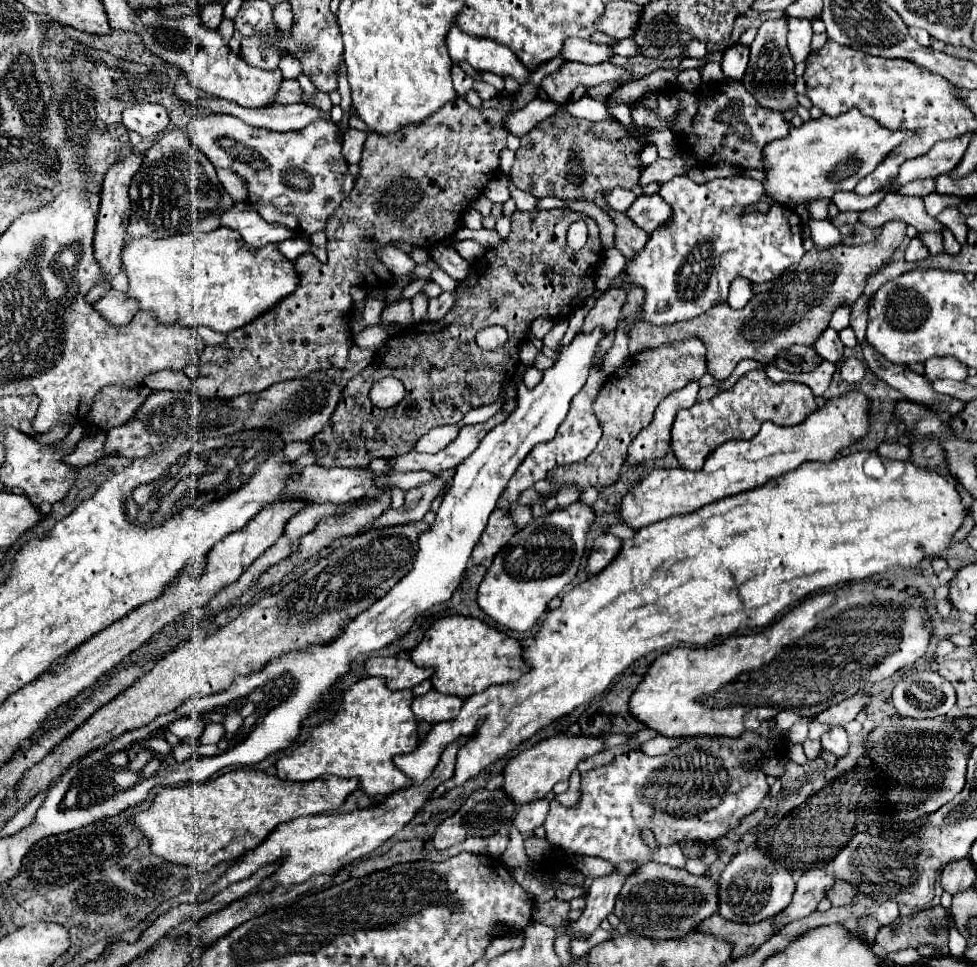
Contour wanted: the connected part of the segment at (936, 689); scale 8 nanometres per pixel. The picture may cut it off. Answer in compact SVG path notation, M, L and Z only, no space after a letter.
M913 672L893 688L893 704L901 716L937 718L955 706L955 690L939 672Z

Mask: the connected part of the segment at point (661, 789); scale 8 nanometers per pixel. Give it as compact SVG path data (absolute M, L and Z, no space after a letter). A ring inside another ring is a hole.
M771 718L771 720L761 722L761 726L759 726L757 730L747 730L747 732L743 732L739 738L723 738L723 736L721 736L721 738L691 738L689 742L681 744L679 748L675 748L675 750L671 750L671 752L667 752L667 754L663 754L663 756L655 756L655 758L643 754L641 750L615 756L611 764L581 774L581 798L579 798L579 802L577 802L575 806L565 808L559 800L551 800L551 808L549 808L549 814L547 814L545 824L543 824L543 828L547 830L547 842L553 846L553 852L557 852L557 850L561 848L561 852L563 852L563 854L569 854L569 856L573 856L573 854L597 854L597 856L603 856L605 860L611 860L611 862L635 864L635 866L643 866L643 864L651 862L651 860L653 860L653 854L655 854L661 846L673 846L673 844L679 844L679 842L683 842L683 840L693 840L693 842L705 842L705 844L709 844L709 842L713 842L713 840L725 836L725 834L731 832L733 828L737 828L737 826L741 824L743 818L747 818L749 814L753 814L753 812L761 806L761 802L763 802L763 800L767 798L767 794L769 794L769 784L767 784L767 774L759 768L759 760L761 760L761 758L771 758L771 756L783 756L783 754L785 754L785 748L787 748L787 742L785 742L785 740L779 736L779 732L777 732L777 720ZM645 828L649 828L649 830L655 834L657 848L649 848L649 844L643 840L641 832L643 832Z

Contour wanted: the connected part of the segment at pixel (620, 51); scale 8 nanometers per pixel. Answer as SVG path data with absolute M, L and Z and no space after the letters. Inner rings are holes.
M625 38L625 40L615 40L609 44L613 48L613 52L617 56L637 56L639 54L639 48L635 46L635 42L631 38Z

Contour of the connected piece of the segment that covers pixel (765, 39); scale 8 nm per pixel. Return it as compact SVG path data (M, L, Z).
M781 16L779 20L765 20L759 26L757 36L751 44L749 66L741 80L743 86L755 96L755 100L761 106L767 106L779 112L795 110L797 102L795 102L795 90L793 90L793 82L795 82L793 68L795 68L795 62L791 60L791 54L787 48L787 16Z

